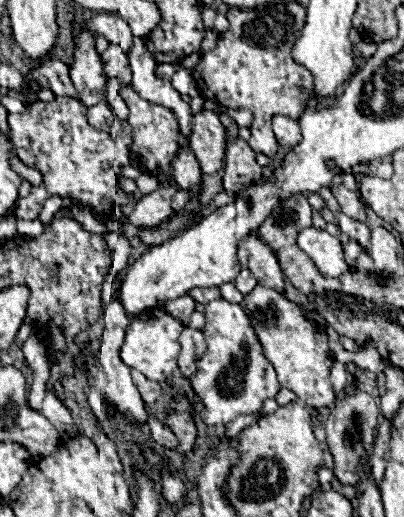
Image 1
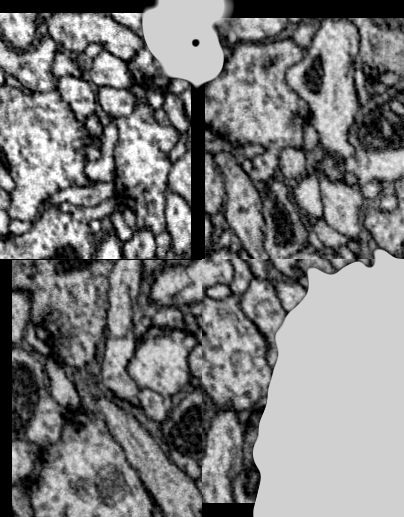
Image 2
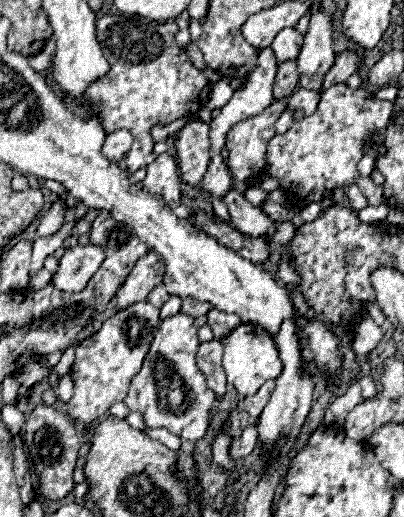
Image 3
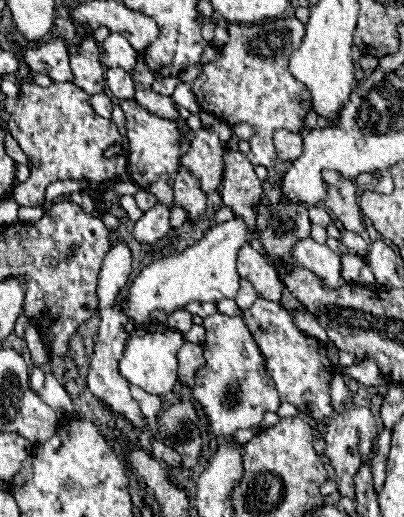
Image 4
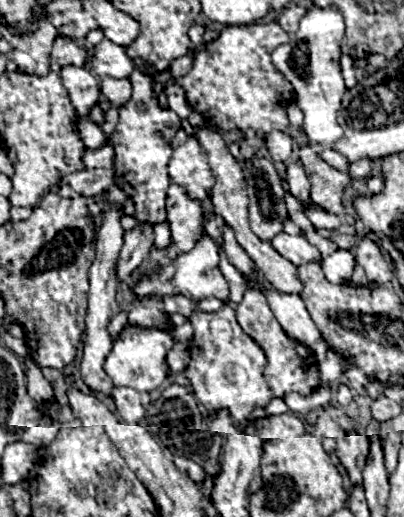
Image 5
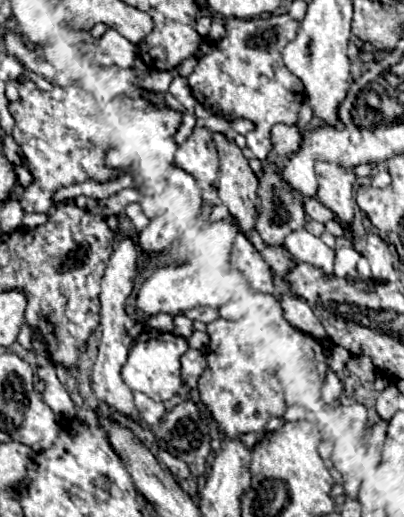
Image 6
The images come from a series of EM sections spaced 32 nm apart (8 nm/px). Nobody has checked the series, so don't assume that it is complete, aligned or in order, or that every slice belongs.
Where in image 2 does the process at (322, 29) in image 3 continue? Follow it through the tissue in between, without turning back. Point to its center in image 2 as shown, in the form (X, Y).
(78, 92)

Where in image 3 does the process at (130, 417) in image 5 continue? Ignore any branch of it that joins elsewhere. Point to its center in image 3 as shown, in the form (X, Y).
(253, 405)

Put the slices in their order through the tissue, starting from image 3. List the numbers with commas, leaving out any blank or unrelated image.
3, 1, 4, 6, 2, 5

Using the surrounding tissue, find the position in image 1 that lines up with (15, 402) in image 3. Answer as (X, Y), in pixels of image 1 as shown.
(388, 388)

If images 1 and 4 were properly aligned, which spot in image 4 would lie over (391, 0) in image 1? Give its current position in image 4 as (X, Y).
(391, 14)

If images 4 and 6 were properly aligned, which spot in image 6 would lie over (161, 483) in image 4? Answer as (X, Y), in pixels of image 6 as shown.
(165, 489)

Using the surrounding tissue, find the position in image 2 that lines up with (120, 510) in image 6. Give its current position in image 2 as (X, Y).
(128, 505)

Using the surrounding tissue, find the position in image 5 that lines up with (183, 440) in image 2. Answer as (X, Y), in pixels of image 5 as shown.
(182, 440)

